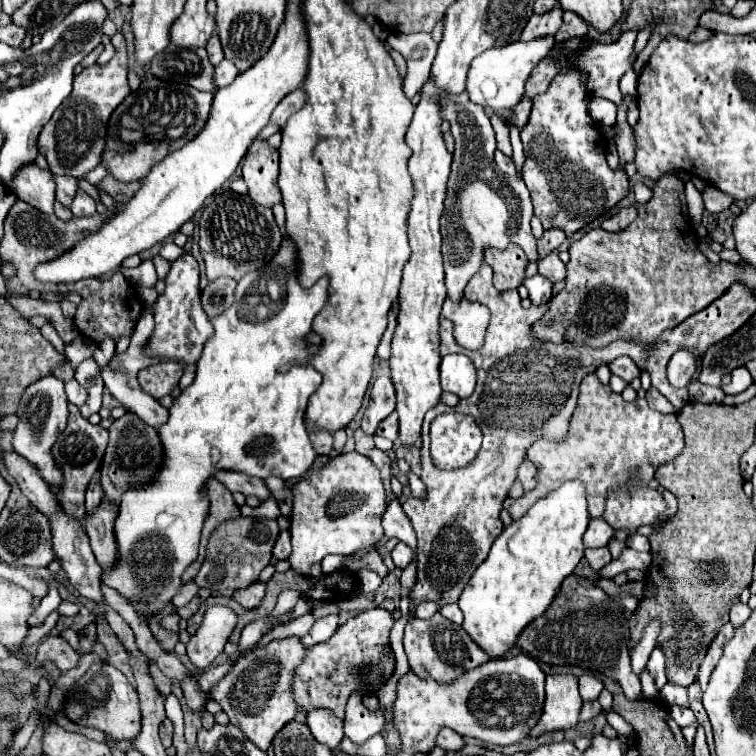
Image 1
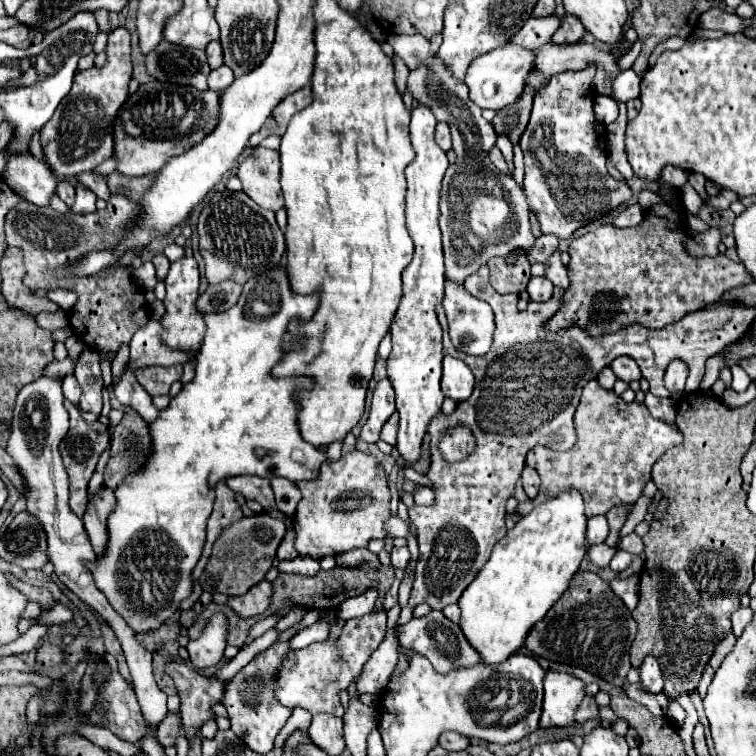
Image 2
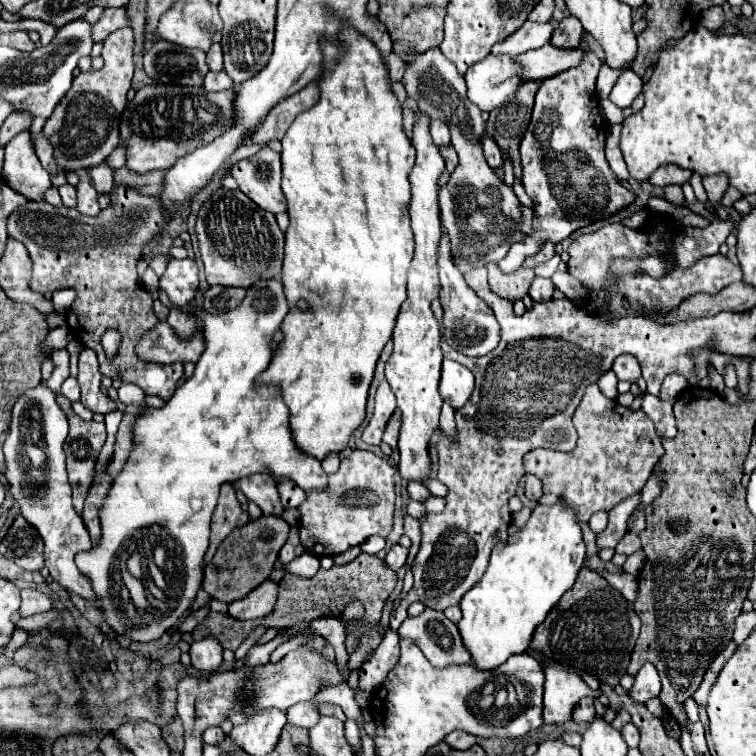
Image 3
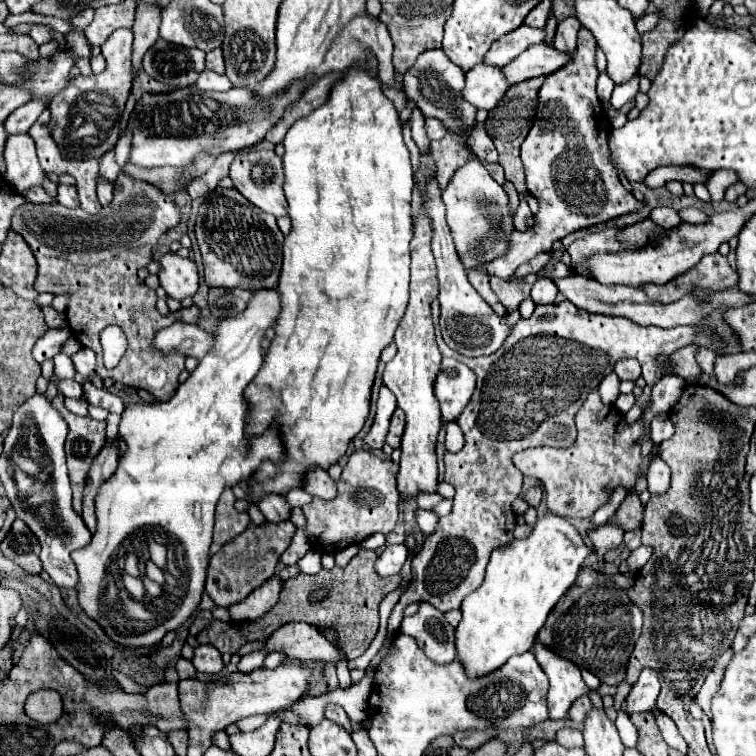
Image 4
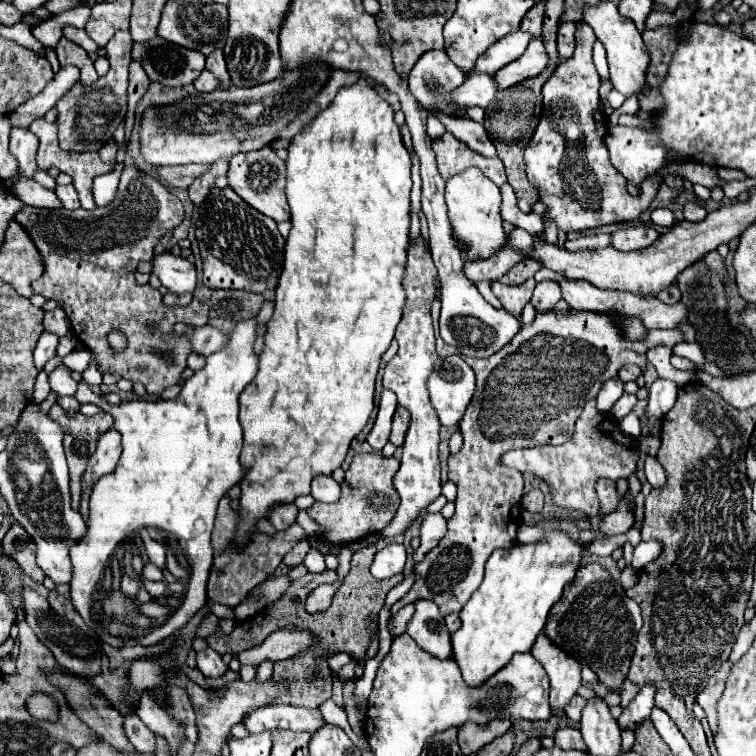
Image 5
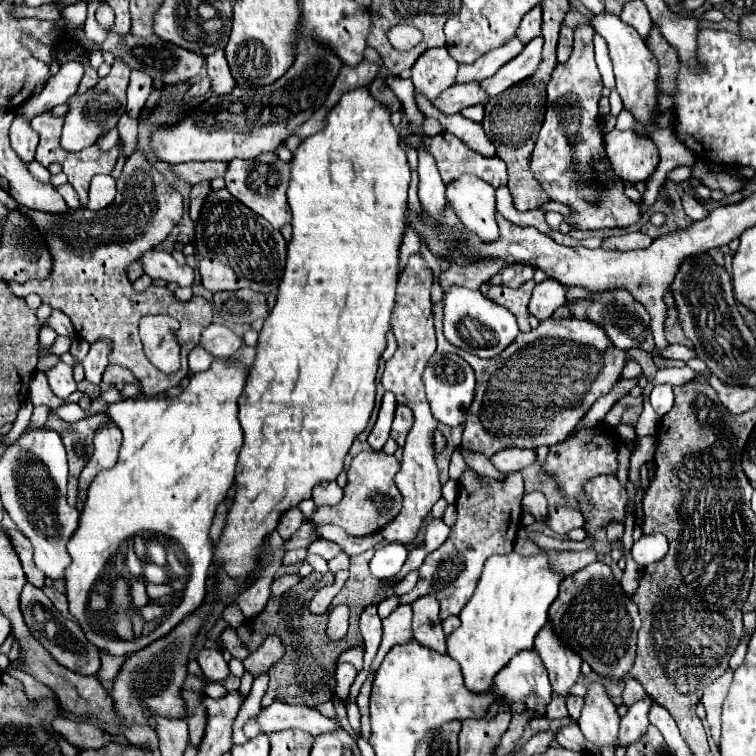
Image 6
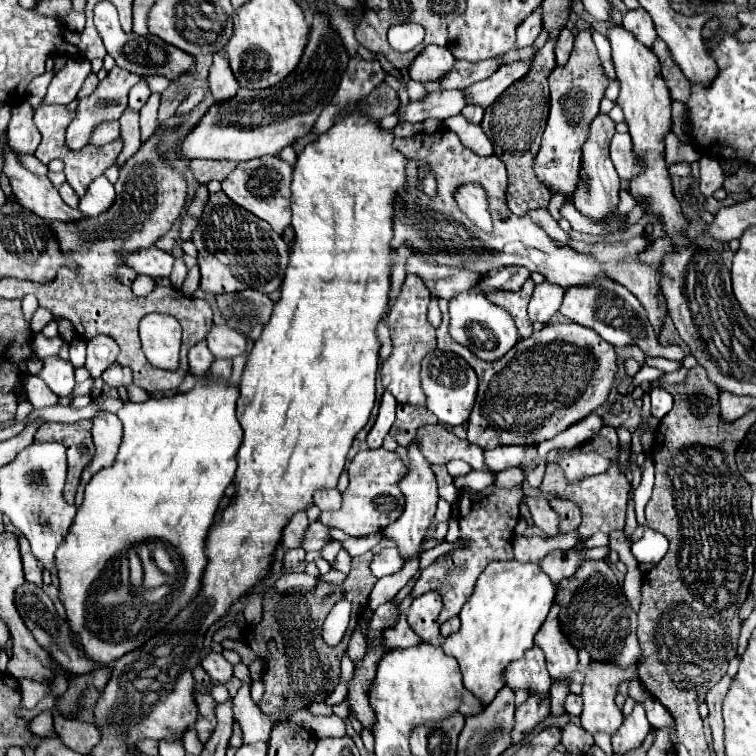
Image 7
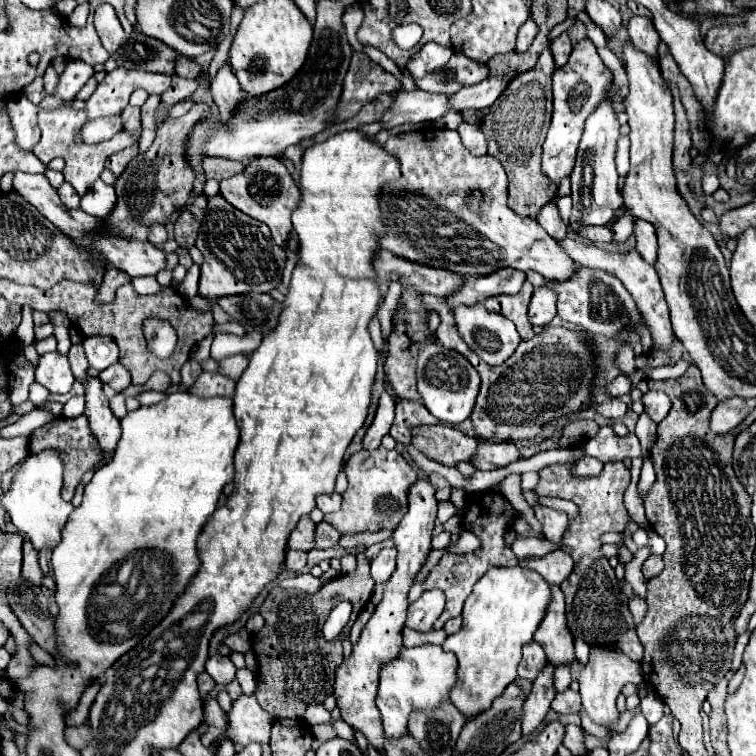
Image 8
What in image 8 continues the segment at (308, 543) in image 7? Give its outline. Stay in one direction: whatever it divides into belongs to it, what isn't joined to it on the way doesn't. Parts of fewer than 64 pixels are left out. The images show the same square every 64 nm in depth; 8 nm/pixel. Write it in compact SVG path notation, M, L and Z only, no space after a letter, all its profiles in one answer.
M320 522L316 526L316 548L332 548L340 540L340 532L330 522Z

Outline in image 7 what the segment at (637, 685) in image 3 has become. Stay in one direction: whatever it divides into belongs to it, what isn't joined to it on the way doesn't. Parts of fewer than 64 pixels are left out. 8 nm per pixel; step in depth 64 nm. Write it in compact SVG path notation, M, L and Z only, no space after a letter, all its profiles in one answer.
M636 704L632 714L624 718L624 724L612 736L612 750L614 750L614 754L626 754L626 752L638 748L640 742L646 738L646 734L650 730L652 730L652 726L646 720L644 706Z

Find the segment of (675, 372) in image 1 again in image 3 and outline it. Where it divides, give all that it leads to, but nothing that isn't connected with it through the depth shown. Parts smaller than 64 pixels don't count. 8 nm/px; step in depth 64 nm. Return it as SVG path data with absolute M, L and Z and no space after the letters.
M680 374L666 376L664 382L662 382L658 398L664 400L664 402L676 402L680 398L680 392L684 392L686 386L688 386L688 382L686 382L684 376L680 376Z

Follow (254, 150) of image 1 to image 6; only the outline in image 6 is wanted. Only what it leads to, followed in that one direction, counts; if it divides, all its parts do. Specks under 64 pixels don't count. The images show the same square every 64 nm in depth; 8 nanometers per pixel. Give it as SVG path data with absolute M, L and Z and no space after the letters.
M260 154L252 160L232 160L226 172L226 190L248 206L258 216L266 218L276 230L290 224L290 206L286 200L286 188L290 182L290 164L282 162L276 154Z

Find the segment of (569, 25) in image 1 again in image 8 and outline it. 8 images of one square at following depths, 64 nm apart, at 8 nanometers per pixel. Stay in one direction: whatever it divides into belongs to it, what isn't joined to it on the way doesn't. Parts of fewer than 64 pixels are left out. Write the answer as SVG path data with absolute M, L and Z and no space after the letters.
M562 34L562 36L554 38L552 44L550 44L550 52L552 52L552 58L554 58L556 66L558 66L558 68L564 66L564 64L568 62L570 52L572 52L572 46L570 46L570 38L568 38L568 34Z

